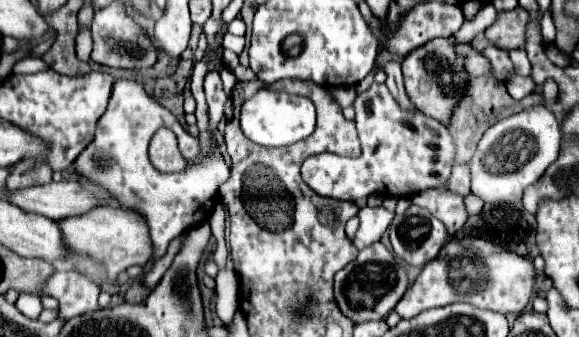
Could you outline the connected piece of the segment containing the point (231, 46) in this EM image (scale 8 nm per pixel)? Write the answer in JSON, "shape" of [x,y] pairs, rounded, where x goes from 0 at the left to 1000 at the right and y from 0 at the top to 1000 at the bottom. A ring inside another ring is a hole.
{"shape":[[[387,101],[383,136],[394,142],[394,148],[401,148],[401,154],[408,154],[408,160],[415,160],[421,148],[421,113],[411,113],[404,101]]]}

